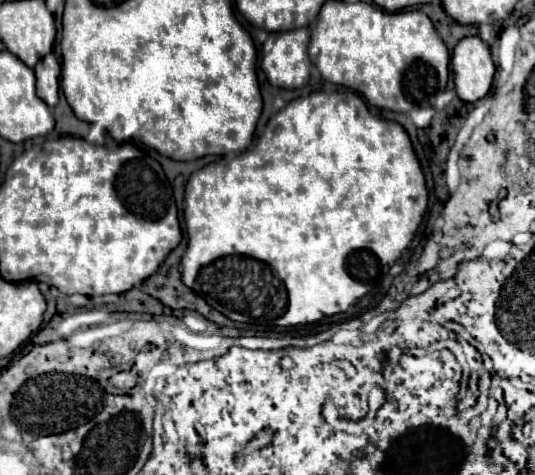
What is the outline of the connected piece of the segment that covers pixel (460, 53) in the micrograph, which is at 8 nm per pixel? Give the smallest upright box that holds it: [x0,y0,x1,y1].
[451,36,495,102]

